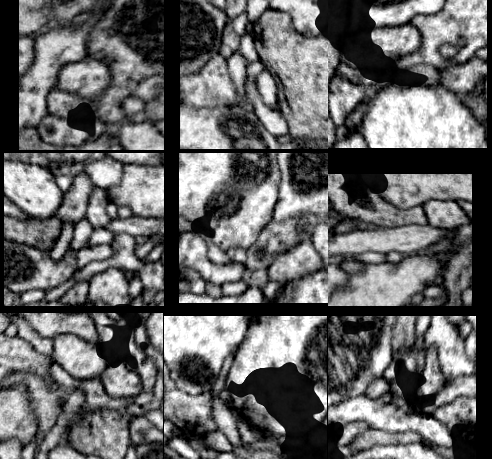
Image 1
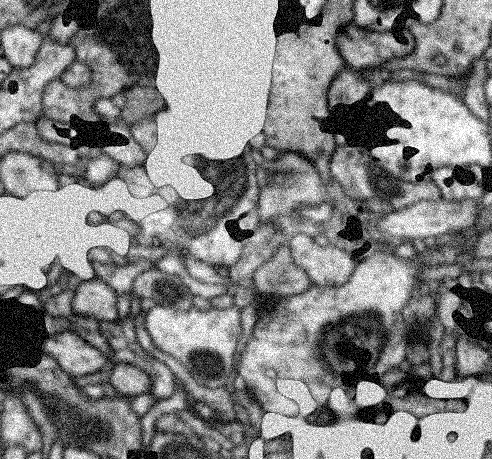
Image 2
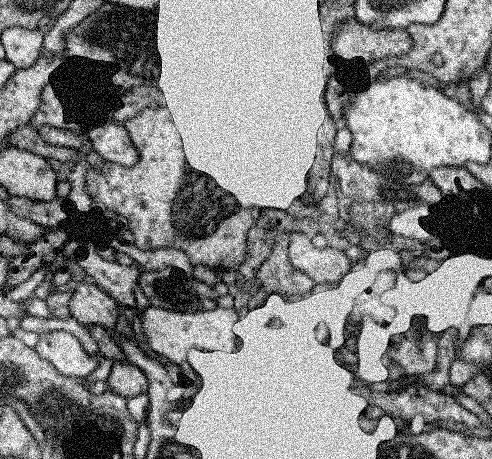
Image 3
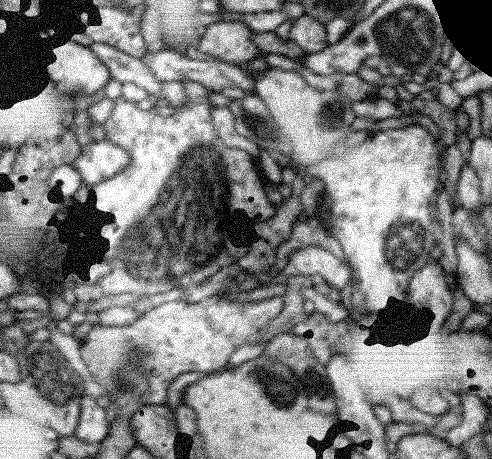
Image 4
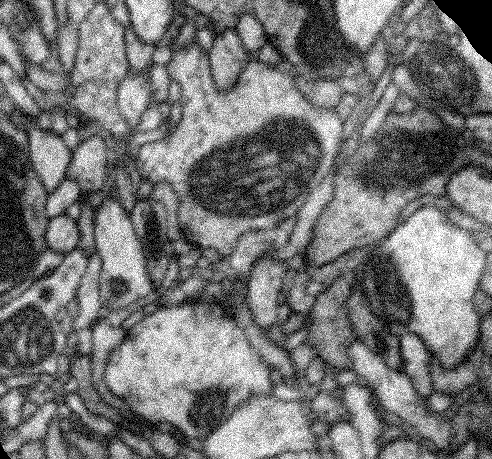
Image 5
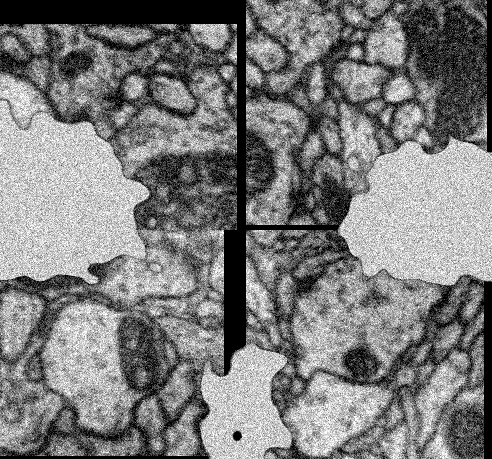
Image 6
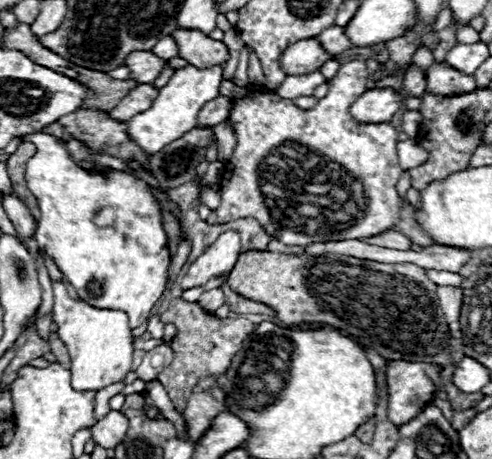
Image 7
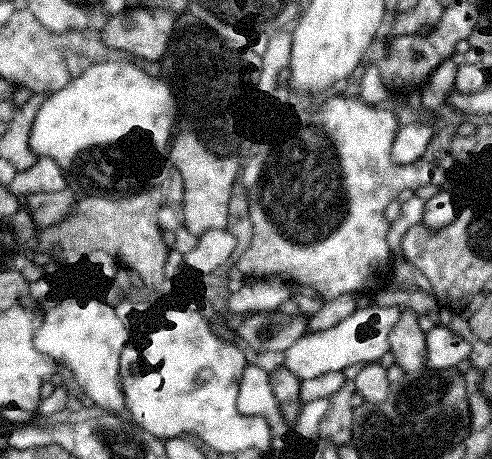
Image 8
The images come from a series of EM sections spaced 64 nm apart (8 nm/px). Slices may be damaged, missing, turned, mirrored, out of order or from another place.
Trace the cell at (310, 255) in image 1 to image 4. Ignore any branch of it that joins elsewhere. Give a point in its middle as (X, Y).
(315, 233)

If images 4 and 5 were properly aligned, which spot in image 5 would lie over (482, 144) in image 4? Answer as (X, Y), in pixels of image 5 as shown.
(109, 445)

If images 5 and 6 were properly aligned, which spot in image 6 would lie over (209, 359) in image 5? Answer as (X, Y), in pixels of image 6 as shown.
(331, 323)

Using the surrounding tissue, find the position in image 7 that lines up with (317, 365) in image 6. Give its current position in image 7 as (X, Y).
(128, 313)

